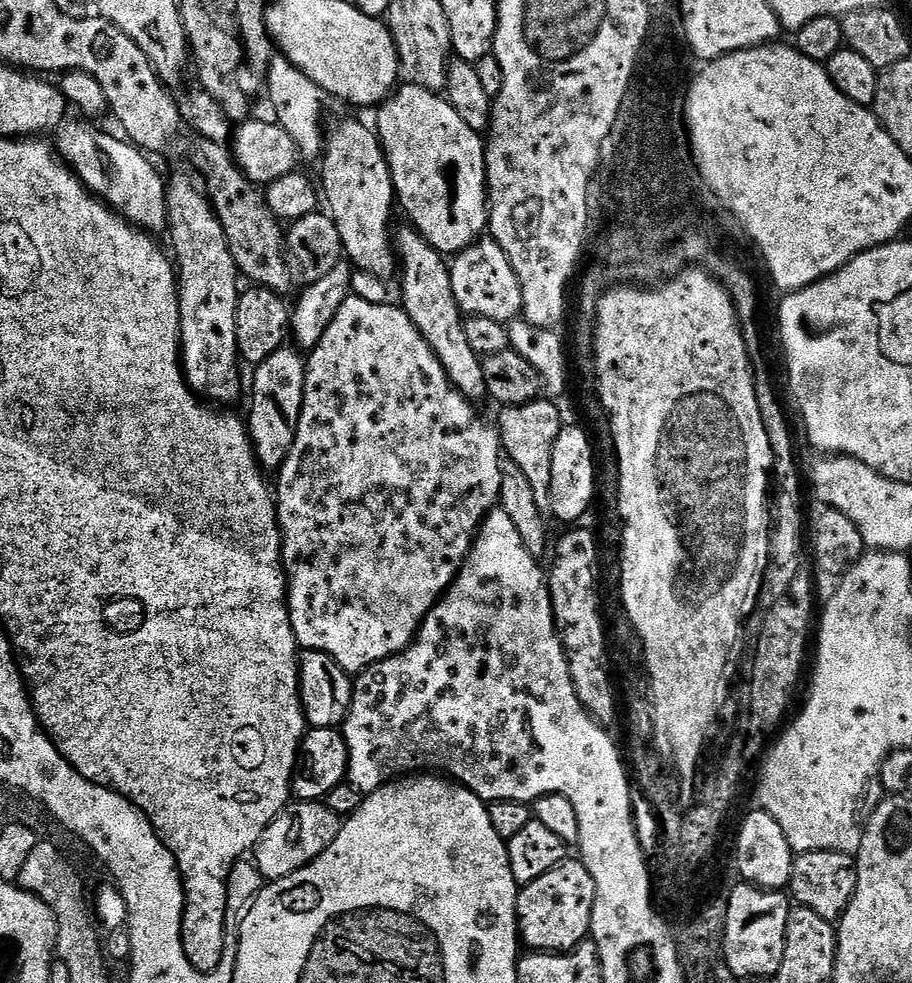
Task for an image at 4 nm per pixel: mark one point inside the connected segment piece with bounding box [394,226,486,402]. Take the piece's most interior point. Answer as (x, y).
(429, 302)

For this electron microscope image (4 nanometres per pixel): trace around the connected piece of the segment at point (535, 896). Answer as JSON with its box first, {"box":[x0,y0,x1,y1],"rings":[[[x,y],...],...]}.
{"box":[516,858,596,952],"rings":[[[566,858],[554,870],[534,878],[516,893],[516,930],[518,940],[532,952],[570,952],[585,943],[592,925],[592,906],[596,887],[583,860]]]}

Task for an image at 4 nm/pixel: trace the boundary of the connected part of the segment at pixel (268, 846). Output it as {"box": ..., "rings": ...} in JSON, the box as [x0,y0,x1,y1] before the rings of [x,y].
{"box":[254,801,342,881],"rings":[[[299,801],[288,805],[272,820],[254,849],[255,866],[267,881],[280,880],[299,870],[328,848],[338,836],[342,818],[319,801]]]}

